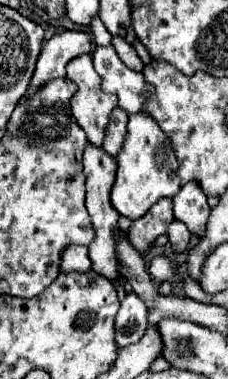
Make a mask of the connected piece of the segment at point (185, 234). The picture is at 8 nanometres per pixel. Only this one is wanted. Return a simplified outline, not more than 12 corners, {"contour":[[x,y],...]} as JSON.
{"contour":[[174,220],[168,226],[168,240],[174,254],[186,252],[190,232]]}

